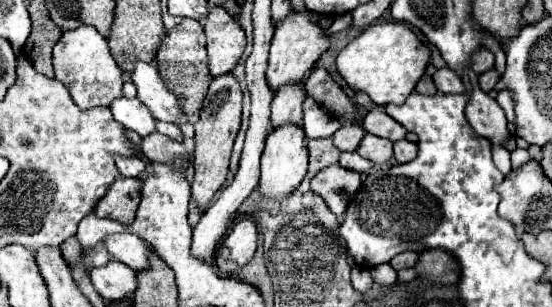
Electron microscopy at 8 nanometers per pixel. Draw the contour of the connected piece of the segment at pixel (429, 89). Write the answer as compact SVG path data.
M429 75L421 77L421 81L417 83L417 93L423 93L423 95L435 95L437 93L437 87Z

